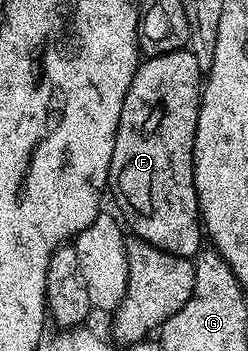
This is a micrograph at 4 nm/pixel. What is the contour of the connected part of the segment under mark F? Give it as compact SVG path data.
M180 50L178 52L166 52L160 56L148 56L139 65L139 69L133 74L133 82L125 94L125 106L121 106L121 122L117 126L115 135L115 149L111 159L111 175L109 177L109 192L115 195L115 200L119 203L119 208L123 211L122 219L126 227L131 228L136 237L161 250L165 250L174 256L186 256L194 258L199 255L201 245L199 245L199 236L201 240L201 217L199 214L199 199L197 190L193 182L193 142L197 134L197 114L199 113L199 98L201 95L201 73L197 66L197 58L189 50Z

